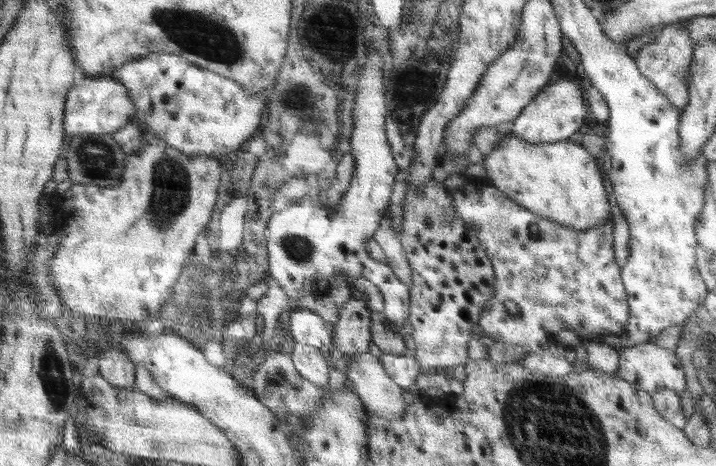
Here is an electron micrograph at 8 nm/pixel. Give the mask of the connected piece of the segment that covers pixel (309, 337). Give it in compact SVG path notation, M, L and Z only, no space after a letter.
M296 309L290 315L290 333L293 343L308 344L316 349L330 350L332 334L320 334L320 315L307 309Z

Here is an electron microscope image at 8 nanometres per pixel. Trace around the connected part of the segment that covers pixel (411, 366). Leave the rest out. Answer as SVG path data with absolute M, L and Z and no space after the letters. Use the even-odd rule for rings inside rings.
M409 352L403 355L384 353L378 360L389 377L401 385L404 390L413 388L417 376L421 374L420 363Z

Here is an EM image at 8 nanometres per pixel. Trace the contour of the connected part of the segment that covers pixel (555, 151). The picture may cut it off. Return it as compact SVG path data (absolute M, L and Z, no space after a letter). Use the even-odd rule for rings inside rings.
M512 132L508 136L505 136L505 139L497 147L494 147L494 150L491 150L487 155L485 155L485 158L480 165L485 169L485 173L488 176L488 183L494 185L502 193L508 195L510 200L526 207L527 209L530 209L530 212L535 212L540 216L546 217L548 220L558 221L560 224L566 225L567 227L576 229L577 231L583 231L587 228L596 226L596 224L605 223L610 217L612 217L610 213L610 206L608 206L608 198L606 198L606 192L604 192L604 182L602 182L602 176L600 176L600 172L598 172L598 164L596 164L596 160L592 158L592 153L580 144L580 140L575 142L563 140L558 141L557 143L533 145L528 141L519 139Z

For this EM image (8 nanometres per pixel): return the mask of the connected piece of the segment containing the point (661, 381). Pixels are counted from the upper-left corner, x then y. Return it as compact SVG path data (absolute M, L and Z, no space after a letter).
M646 343L620 350L619 356L620 364L614 375L620 376L622 380L628 380L630 384L634 384L644 392L653 396L662 389L670 389L680 395L685 390L686 374L682 371L682 363L674 350Z

